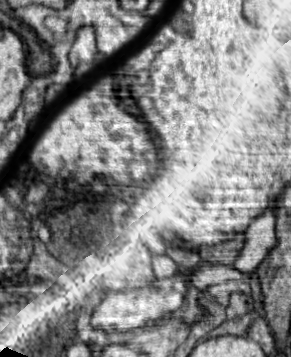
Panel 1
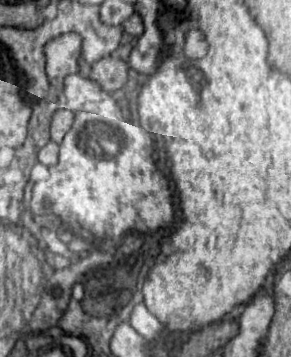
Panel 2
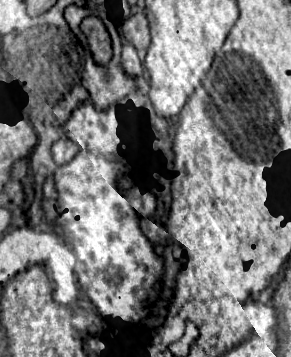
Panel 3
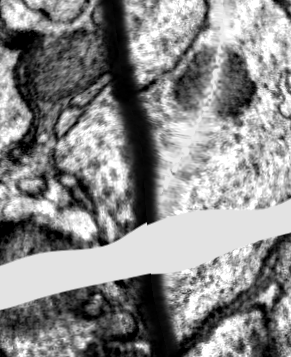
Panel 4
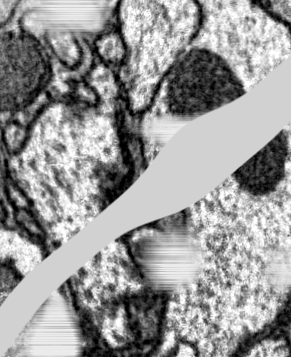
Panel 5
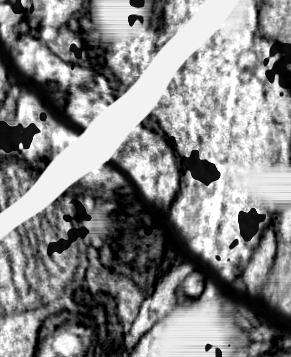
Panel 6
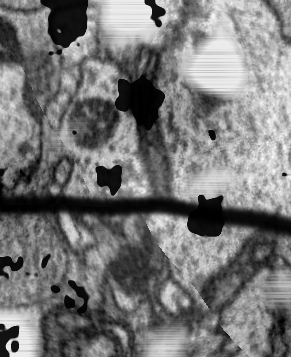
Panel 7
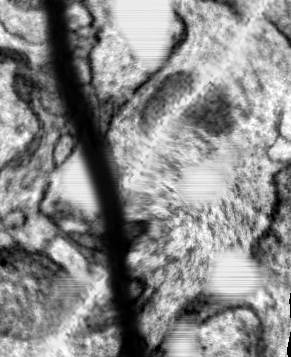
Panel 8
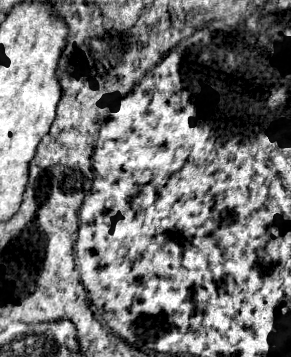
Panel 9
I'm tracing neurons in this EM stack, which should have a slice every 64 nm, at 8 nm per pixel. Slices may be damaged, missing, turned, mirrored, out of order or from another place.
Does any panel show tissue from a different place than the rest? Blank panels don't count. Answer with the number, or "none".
9

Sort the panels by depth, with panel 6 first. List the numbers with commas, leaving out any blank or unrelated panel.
6, 1, 2, 7, 8, 4, 5, 3

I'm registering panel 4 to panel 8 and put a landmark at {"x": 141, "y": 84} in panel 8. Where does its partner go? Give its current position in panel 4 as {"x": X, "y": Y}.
{"x": 172, "y": 55}

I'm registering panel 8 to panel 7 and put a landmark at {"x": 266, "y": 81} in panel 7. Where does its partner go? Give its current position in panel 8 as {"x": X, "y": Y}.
{"x": 243, "y": 72}

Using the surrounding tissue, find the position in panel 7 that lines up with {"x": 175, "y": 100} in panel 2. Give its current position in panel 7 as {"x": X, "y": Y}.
{"x": 180, "y": 63}

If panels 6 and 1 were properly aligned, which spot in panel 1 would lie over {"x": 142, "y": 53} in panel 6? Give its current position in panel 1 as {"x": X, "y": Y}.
{"x": 159, "y": 46}

